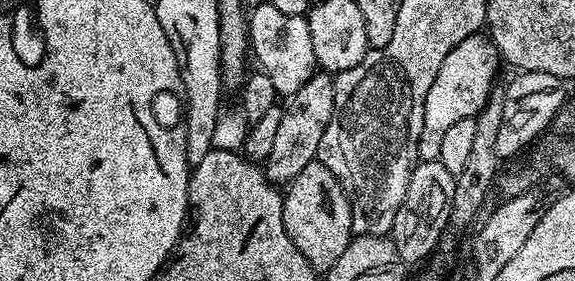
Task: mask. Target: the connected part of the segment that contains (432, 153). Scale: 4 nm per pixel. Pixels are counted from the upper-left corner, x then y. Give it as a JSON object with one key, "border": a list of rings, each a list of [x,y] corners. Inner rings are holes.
{"border":[[[478,33],[468,35],[447,57],[443,57],[443,65],[439,65],[439,73],[435,77],[435,85],[427,89],[427,101],[423,109],[423,133],[417,142],[417,154],[422,160],[437,159],[439,145],[443,145],[443,133],[455,125],[455,121],[463,121],[477,116],[495,90],[493,83],[497,79],[497,63],[499,56],[492,39]]]}

